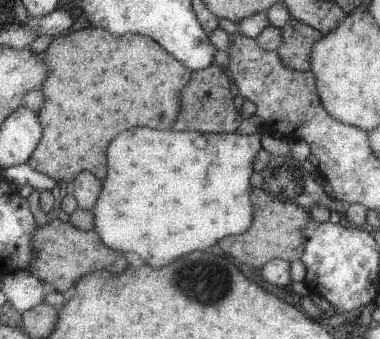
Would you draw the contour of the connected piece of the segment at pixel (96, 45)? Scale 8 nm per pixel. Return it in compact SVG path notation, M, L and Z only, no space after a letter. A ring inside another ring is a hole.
M105 29L63 32L53 37L43 59L51 67L41 87L47 99L37 113L45 123L45 135L27 163L34 171L68 186L81 171L103 180L107 141L123 129L137 125L169 129L179 109L179 91L190 77L190 70L177 63L155 40L139 35L113 37ZM61 99L65 99L65 113L61 113ZM49 129L51 135L55 133L51 139L55 143L47 139Z

